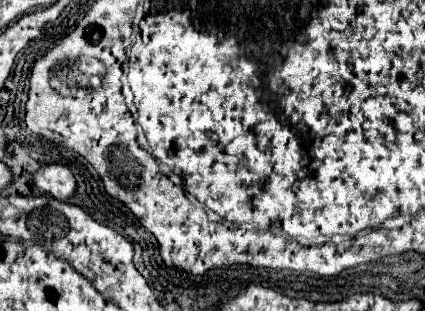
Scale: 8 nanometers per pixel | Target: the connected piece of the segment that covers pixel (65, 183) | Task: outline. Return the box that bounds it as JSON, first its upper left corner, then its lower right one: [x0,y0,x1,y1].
[33,164,77,202]

